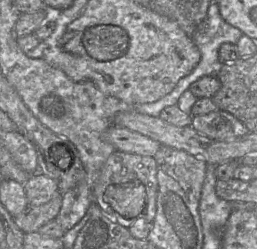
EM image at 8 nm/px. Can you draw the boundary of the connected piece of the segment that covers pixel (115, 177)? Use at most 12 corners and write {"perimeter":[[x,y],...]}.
{"perimeter":[[115,151],[93,183],[94,202],[117,223],[105,201],[110,185],[139,181],[146,205],[138,216],[152,224],[157,211],[153,157]]}

